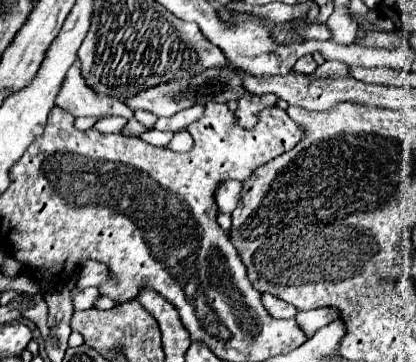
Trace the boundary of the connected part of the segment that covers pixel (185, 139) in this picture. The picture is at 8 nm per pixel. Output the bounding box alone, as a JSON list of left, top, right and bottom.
[167,130,193,152]

